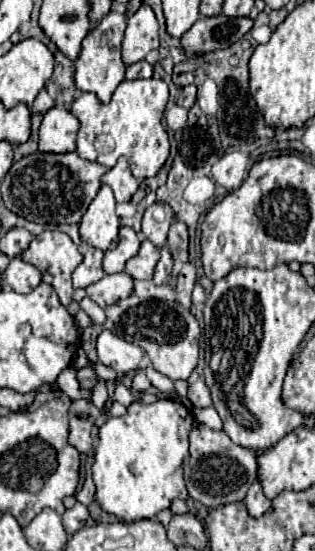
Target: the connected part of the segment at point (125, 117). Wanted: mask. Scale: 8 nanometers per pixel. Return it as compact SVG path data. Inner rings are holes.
M148 78L148 80L124 80L112 100L108 104L100 104L98 98L90 92L84 92L78 100L72 104L72 114L80 120L78 140L76 140L76 152L90 162L102 164L112 168L120 156L124 156L130 164L130 170L136 180L154 178L162 170L164 162L170 154L170 142L168 132L162 126L162 114L168 104L168 86L164 80ZM100 134L110 134L116 142L114 150L110 154L98 154L94 150L94 140Z

